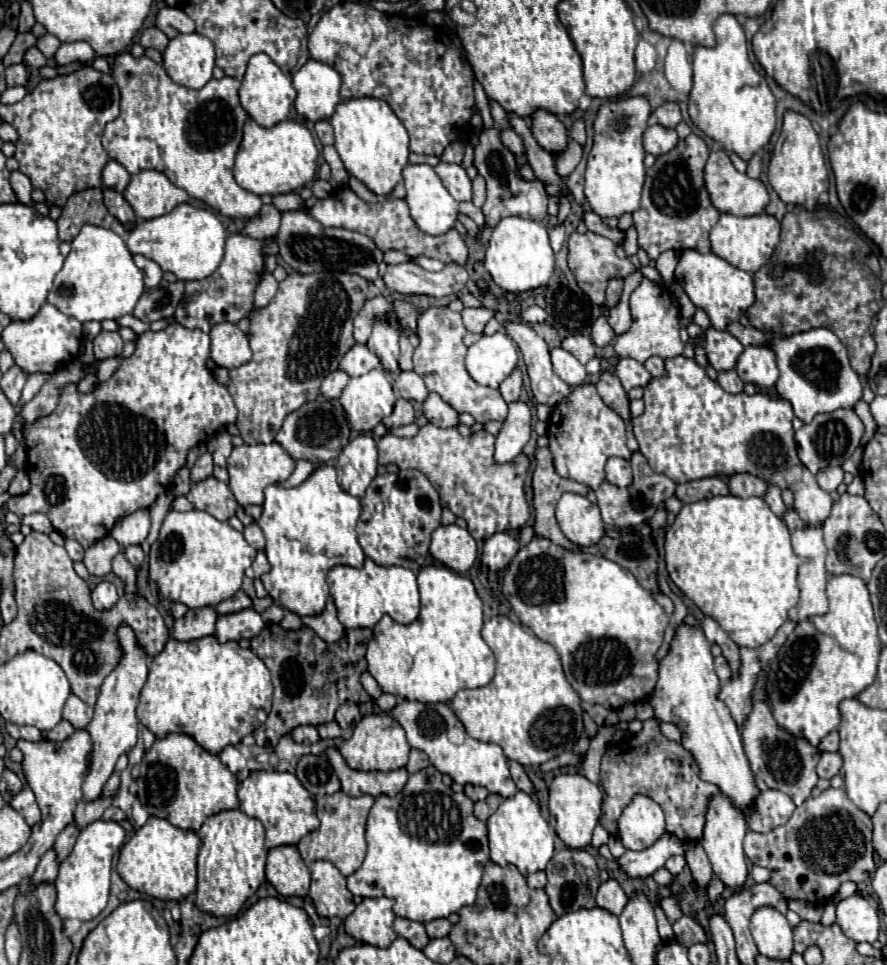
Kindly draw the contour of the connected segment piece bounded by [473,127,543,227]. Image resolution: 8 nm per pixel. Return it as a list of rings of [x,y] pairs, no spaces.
[[[489,127],[489,129],[481,131],[479,143],[475,145],[475,151],[473,151],[473,165],[487,183],[487,199],[483,205],[483,215],[485,215],[487,227],[495,227],[507,215],[531,219],[529,199],[541,199],[543,197],[543,183],[537,179],[525,181],[521,177],[515,155],[501,143],[501,131],[499,129]]]

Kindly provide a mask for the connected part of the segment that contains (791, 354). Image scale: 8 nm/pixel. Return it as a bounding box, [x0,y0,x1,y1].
[727,323,863,423]

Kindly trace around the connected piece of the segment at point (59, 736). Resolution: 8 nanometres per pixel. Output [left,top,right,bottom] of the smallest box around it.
[43,721,75,741]

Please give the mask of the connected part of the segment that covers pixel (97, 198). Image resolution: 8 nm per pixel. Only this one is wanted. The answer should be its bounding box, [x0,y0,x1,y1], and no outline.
[57,189,127,241]

